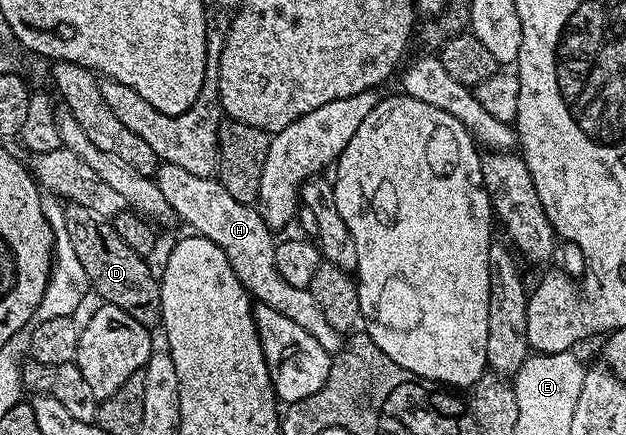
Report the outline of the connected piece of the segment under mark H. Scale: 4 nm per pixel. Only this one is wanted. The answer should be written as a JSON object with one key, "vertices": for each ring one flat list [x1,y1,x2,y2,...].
{"vertices":[[166,162,160,165,155,181,180,221,187,222,194,233,221,246,238,280,246,286,256,301,277,310,283,317,292,319,306,333,313,334,317,342,332,356,340,351,345,343,344,337,326,321,316,296,308,287,295,287,285,282,280,274,276,266,277,244,275,238,272,238,272,229,254,205,241,203,233,198,214,177,190,174,187,170]]}

